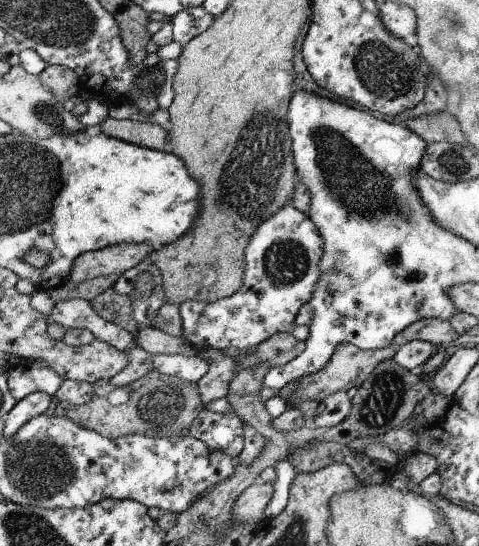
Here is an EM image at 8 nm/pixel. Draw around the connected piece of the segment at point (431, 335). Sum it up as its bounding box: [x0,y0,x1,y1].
[393,317,459,348]

